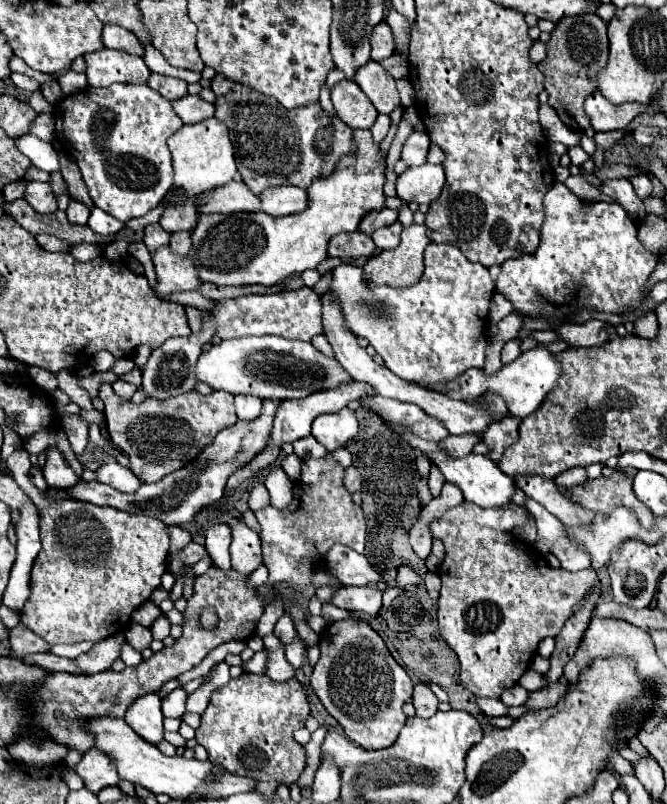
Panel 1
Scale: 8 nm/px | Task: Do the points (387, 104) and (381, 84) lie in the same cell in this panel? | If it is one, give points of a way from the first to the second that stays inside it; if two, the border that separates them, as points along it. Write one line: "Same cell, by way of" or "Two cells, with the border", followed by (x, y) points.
Same cell, by way of (384, 95)

